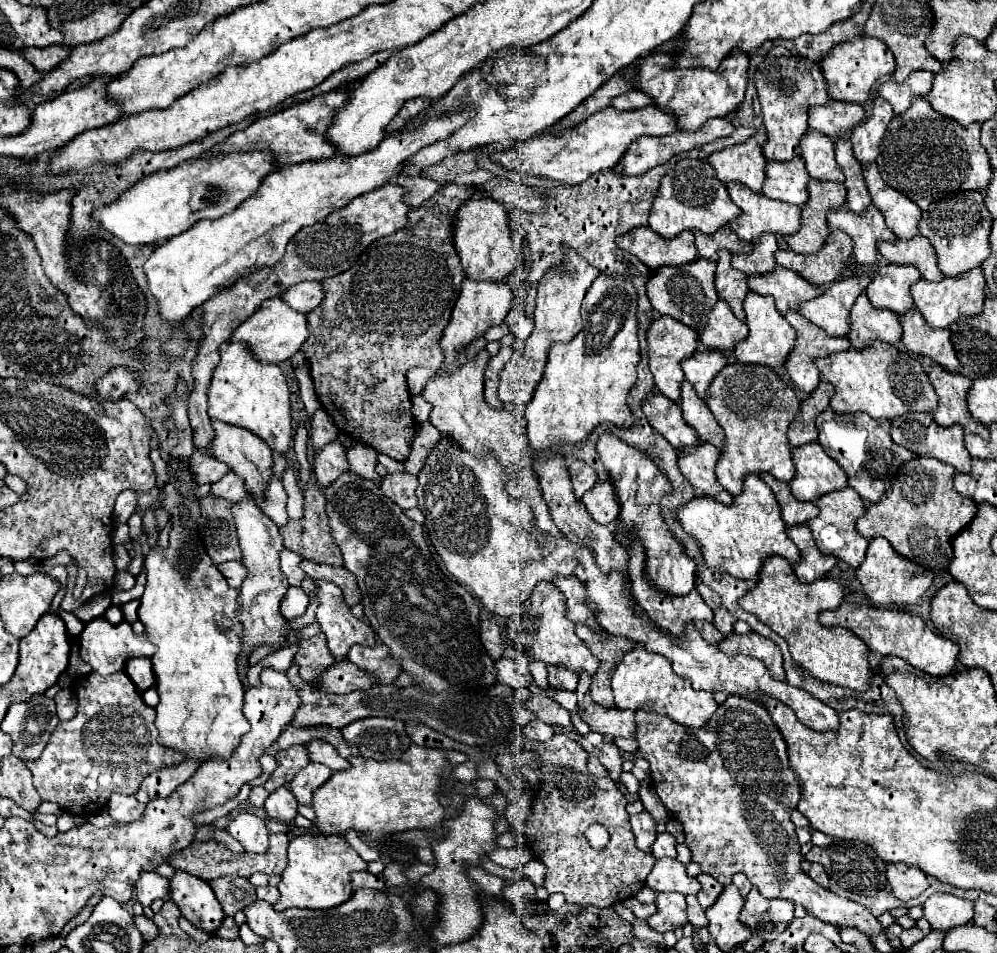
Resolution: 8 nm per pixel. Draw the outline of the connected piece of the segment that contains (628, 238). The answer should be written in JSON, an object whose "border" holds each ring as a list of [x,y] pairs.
{"border":[[[638,227],[616,237],[616,245],[636,255],[652,271],[666,265],[686,265],[698,259],[692,231],[684,231],[674,239],[664,239],[656,235],[650,227]]]}

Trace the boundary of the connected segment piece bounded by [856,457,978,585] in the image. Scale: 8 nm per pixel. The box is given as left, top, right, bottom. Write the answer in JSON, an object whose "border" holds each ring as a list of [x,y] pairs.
{"border":[[[918,457],[902,465],[886,497],[874,505],[868,505],[866,515],[856,521],[858,533],[866,539],[888,539],[900,557],[934,573],[938,585],[954,581],[954,577],[948,573],[948,565],[954,557],[952,539],[956,533],[968,527],[978,513],[978,505],[974,501],[954,491],[954,473],[956,469],[952,465],[932,457]]]}

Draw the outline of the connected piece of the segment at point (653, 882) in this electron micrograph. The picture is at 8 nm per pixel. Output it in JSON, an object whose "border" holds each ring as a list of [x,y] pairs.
{"border":[[[658,859],[646,883],[654,891],[676,891],[682,895],[696,895],[700,891],[700,883],[686,873],[678,859]]]}

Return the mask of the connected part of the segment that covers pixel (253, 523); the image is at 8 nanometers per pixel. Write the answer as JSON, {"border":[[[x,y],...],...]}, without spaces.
{"border":[[[252,497],[244,501],[236,501],[234,511],[234,521],[236,521],[236,531],[240,539],[240,547],[244,553],[244,565],[248,567],[250,575],[240,587],[240,621],[244,625],[242,633],[242,651],[244,649],[256,649],[258,645],[272,645],[274,651],[278,651],[288,635],[288,625],[286,619],[280,615],[280,599],[284,597],[286,589],[290,587],[286,577],[280,573],[280,561],[278,553],[284,547],[282,545],[282,535],[276,527],[276,523],[264,515],[252,501]]]}

